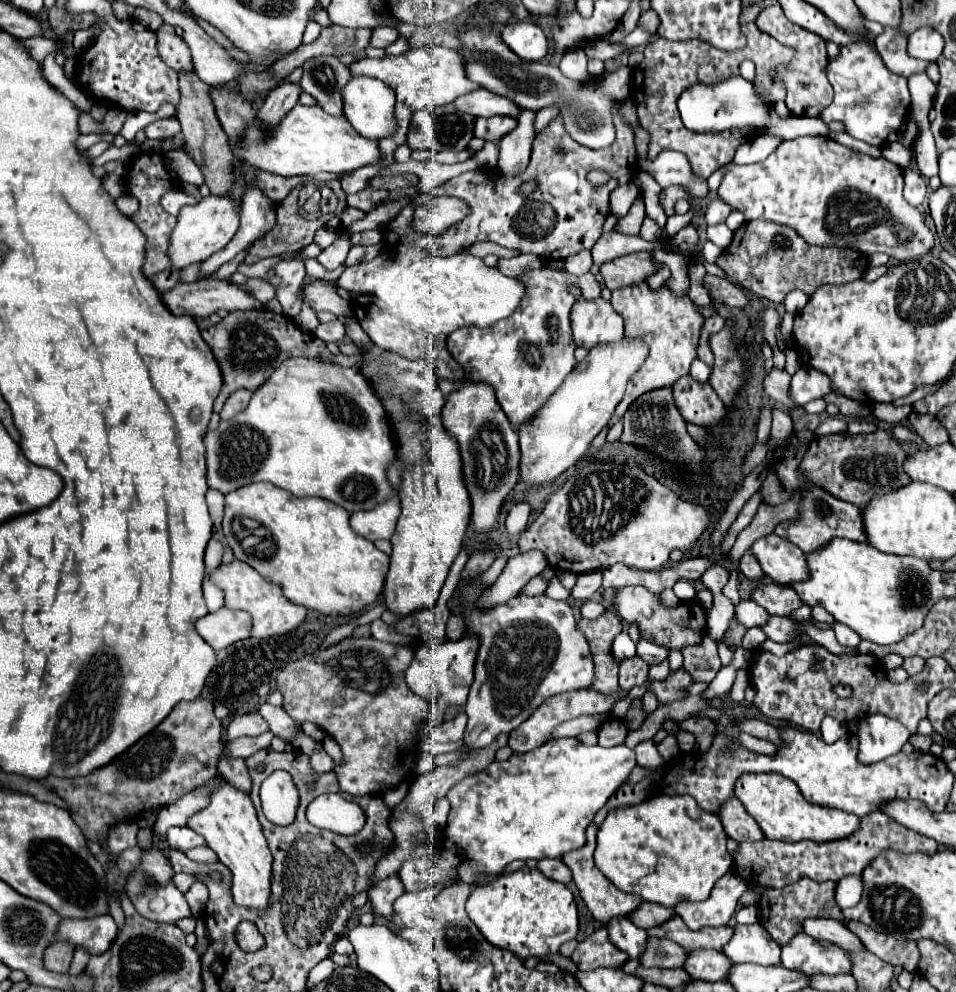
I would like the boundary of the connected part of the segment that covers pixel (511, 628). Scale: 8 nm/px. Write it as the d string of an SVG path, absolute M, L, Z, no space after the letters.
M466 590L464 598L470 602L470 608L464 612L468 620L468 630L480 636L480 650L474 668L474 684L468 694L468 702L464 706L468 714L468 726L464 732L464 742L474 748L488 746L498 734L508 734L516 730L530 714L550 696L556 696L566 690L588 688L594 678L594 666L590 658L590 648L584 634L576 628L576 620L568 602L550 600L544 594L534 598L516 596L512 602L504 606L496 606L492 610L478 612L474 608L474 600L480 596L480 590Z

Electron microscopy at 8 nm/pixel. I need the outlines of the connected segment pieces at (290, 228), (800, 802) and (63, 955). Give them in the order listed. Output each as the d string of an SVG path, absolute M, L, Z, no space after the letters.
M297 186L290 192L290 196L282 202L282 206L280 208L276 208L276 230L272 232L272 234L268 234L268 238L262 238L260 242L254 242L252 246L250 246L250 250L248 250L248 254L246 254L246 258L244 258L244 262L246 264L254 264L254 262L258 262L258 260L262 260L262 258L268 258L268 256L280 256L280 254L284 254L284 252L298 252L300 248L304 248L304 246L308 246L310 242L312 242L312 238L314 238L314 232L319 228L326 225L329 219L333 217L334 214L327 214L326 216L322 216L321 220L304 220L304 225L300 225L300 216L297 215L297 203L298 203L298 195L302 186Z
M744 772L734 784L734 796L744 804L748 814L752 814L752 818L760 824L764 836L770 840L784 840L784 842L798 842L804 838L810 838L816 842L838 840L852 834L860 822L860 818L854 814L808 802L792 780L776 772L770 772L770 774Z
M56 942L44 950L44 968L50 972L68 972L72 964L74 948L66 942Z

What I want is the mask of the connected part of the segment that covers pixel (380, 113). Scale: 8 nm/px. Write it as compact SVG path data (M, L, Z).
M352 76L348 86L342 90L342 96L344 96L344 114L356 132L360 132L364 138L370 140L382 140L394 136L398 128L398 120L394 114L394 94L384 82L374 78Z

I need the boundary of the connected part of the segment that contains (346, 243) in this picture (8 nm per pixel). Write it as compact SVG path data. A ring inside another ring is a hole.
M340 236L332 246L328 246L326 250L322 250L322 254L316 258L326 270L334 270L338 266L344 264L346 256L348 256L348 250L350 250L350 240L348 236Z

